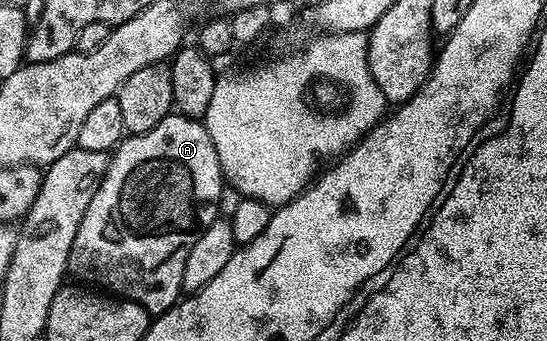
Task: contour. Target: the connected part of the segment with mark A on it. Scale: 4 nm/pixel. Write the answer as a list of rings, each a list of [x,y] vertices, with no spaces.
[[[169,114],[166,118],[162,118],[162,122],[158,122],[158,126],[154,126],[154,130],[125,135],[111,153],[106,174],[102,178],[90,206],[86,206],[86,215],[82,218],[82,226],[78,226],[78,234],[74,234],[74,246],[70,250],[68,259],[68,272],[71,275],[76,275],[80,279],[77,281],[83,282],[85,285],[107,290],[126,300],[138,301],[153,317],[168,312],[176,307],[182,296],[182,270],[186,266],[186,257],[190,255],[188,248],[194,246],[194,242],[198,242],[202,230],[206,230],[206,226],[210,226],[210,222],[217,220],[216,207],[220,204],[220,195],[223,192],[226,192],[226,181],[218,162],[218,150],[214,150],[214,142],[210,138],[206,126],[199,119]]]

